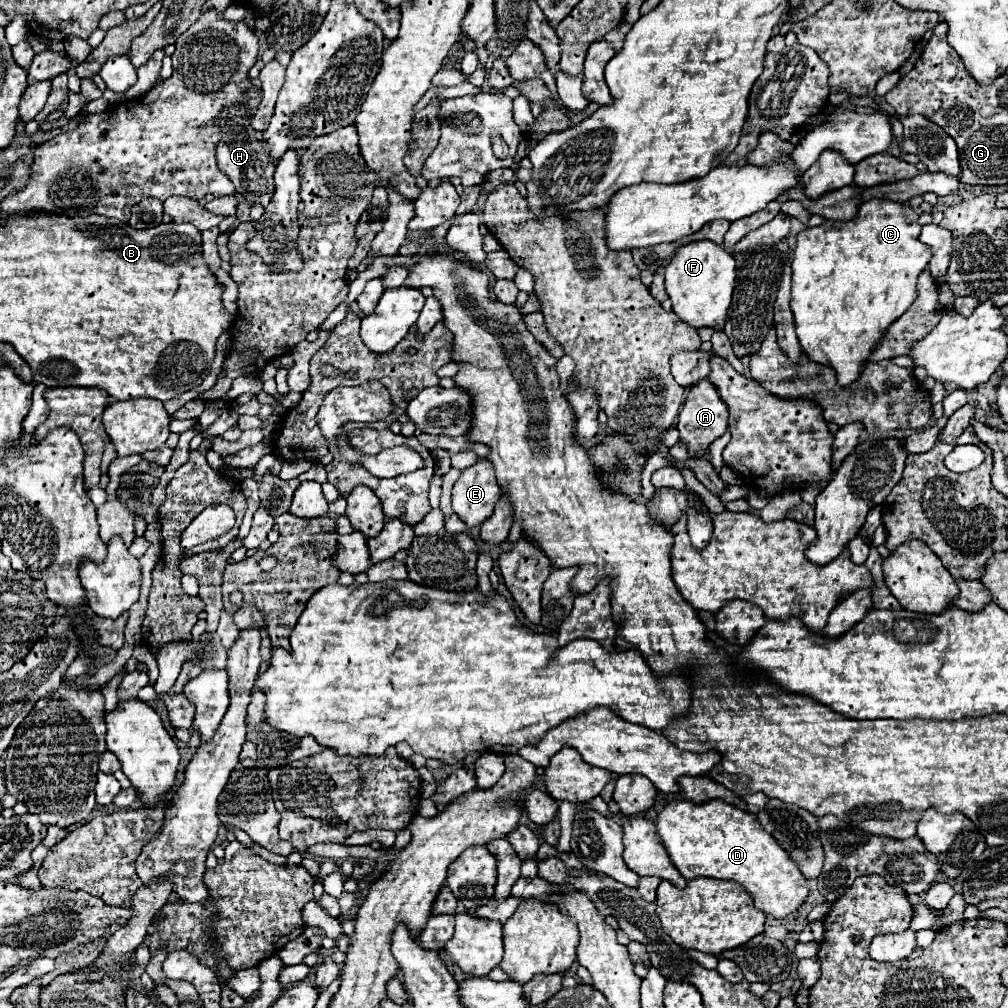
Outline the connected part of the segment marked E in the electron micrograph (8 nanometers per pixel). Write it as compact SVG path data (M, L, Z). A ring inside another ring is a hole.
M480 458L476 464L462 470L458 482L452 488L452 508L466 522L466 526L478 526L492 514L502 490L498 486L494 466Z

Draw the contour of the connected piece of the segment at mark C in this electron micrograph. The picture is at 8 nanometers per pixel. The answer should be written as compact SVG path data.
M872 198L868 202L862 202L858 206L858 214L854 220L848 220L848 222L824 222L820 224L818 228L806 228L804 232L798 234L796 238L796 250L792 254L792 312L794 312L794 322L796 322L796 334L798 334L798 340L800 340L800 346L802 350L814 360L814 362L820 362L820 364L828 364L836 370L838 374L838 380L842 386L848 386L852 384L852 380L858 378L860 374L860 366L862 362L868 360L872 348L876 346L876 342L882 338L884 330L896 320L900 318L908 306L914 302L916 298L916 278L918 274L926 268L928 260L930 260L930 250L928 246L924 246L920 240L918 240L918 234L920 234L920 224L918 224L918 214L910 208L910 206L902 206L902 204L896 204L892 200L882 200L882 198Z

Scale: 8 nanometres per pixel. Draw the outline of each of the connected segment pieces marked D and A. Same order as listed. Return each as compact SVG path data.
M720 798L704 804L674 800L658 814L656 830L670 860L686 880L698 876L734 880L744 886L760 910L774 918L796 912L808 896L808 880L778 842L756 822L756 816L738 810Z
M708 378L698 380L688 390L688 398L684 400L676 428L680 430L680 440L684 440L688 444L690 456L702 456L706 452L706 446L710 446L718 436L722 436L726 432L726 428L728 428L728 406L720 398L716 386L712 382L708 382Z

